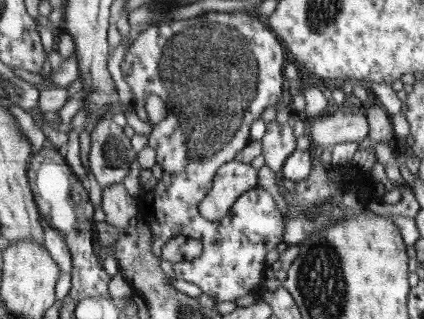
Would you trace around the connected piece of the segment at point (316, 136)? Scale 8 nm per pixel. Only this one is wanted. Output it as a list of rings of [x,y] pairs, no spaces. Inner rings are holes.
[[[334,113],[307,120],[310,141],[317,150],[338,143],[361,142],[368,135],[367,116],[357,113]]]

